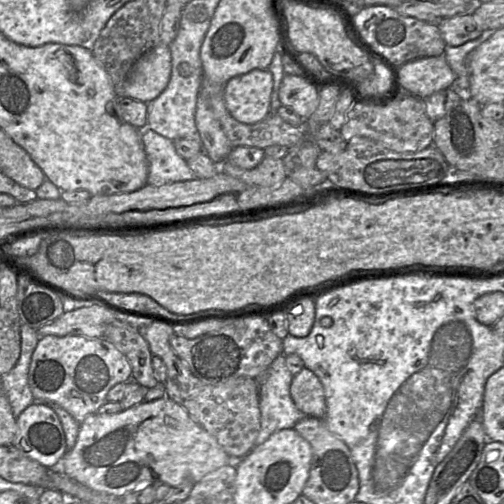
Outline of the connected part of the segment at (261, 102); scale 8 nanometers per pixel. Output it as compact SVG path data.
M253 69L226 82L225 105L239 122L254 124L270 112L273 75L268 69Z

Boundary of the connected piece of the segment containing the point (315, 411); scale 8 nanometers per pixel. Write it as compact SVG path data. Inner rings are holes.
M304 367L293 376L290 395L295 406L307 417L320 420L325 417L327 406L324 388L310 369Z

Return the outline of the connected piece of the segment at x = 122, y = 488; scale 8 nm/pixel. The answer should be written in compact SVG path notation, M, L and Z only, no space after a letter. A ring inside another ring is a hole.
M164 396L117 414L88 415L80 424L75 446L54 466L95 491L123 498L142 485L195 484L232 461L181 405Z

